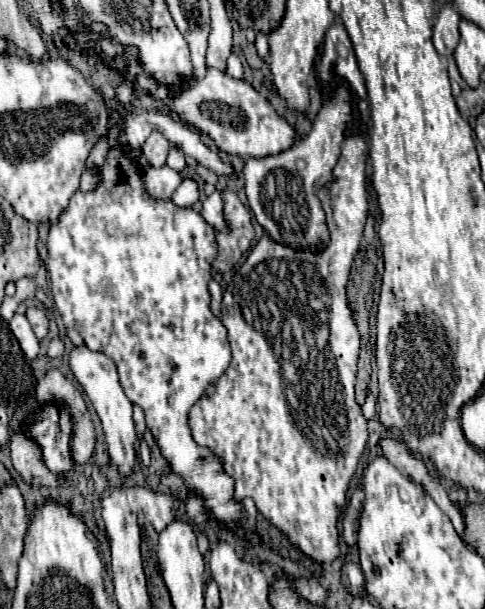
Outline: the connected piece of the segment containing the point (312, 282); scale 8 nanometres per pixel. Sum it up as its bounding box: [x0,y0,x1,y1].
[188,22,370,564]

